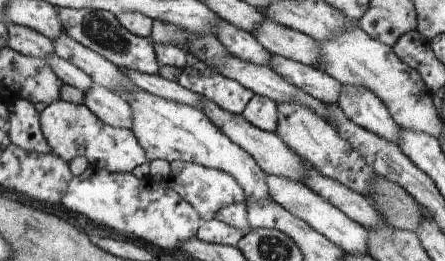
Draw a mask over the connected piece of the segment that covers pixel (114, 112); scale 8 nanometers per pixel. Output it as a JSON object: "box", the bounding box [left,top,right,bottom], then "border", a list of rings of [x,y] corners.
{"box":[82,84,133,129],"border":[[[93,84],[84,91],[82,101],[101,121],[107,125],[133,129],[132,105],[119,93],[101,84]]]}

